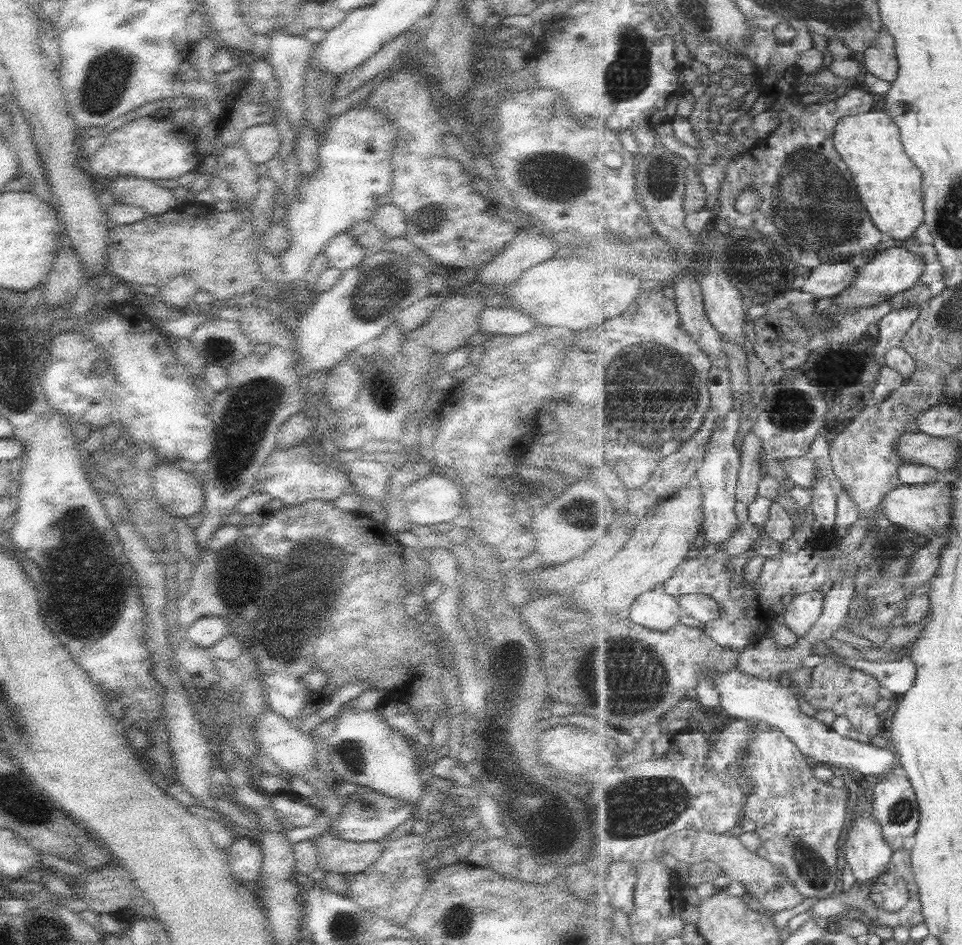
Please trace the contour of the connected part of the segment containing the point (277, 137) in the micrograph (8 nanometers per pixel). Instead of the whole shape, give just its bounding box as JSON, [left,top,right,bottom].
[243,122,282,164]

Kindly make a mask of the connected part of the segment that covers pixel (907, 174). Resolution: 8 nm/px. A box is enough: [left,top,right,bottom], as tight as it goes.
[835,111,927,240]

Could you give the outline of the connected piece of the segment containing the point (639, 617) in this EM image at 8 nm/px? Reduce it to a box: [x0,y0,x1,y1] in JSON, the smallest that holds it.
[632,586,680,632]

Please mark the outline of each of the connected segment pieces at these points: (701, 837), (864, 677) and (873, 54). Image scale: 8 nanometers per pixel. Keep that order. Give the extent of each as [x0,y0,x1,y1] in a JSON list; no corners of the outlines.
[[676,832,806,913],[805,650,885,738],[864,33,900,83]]

